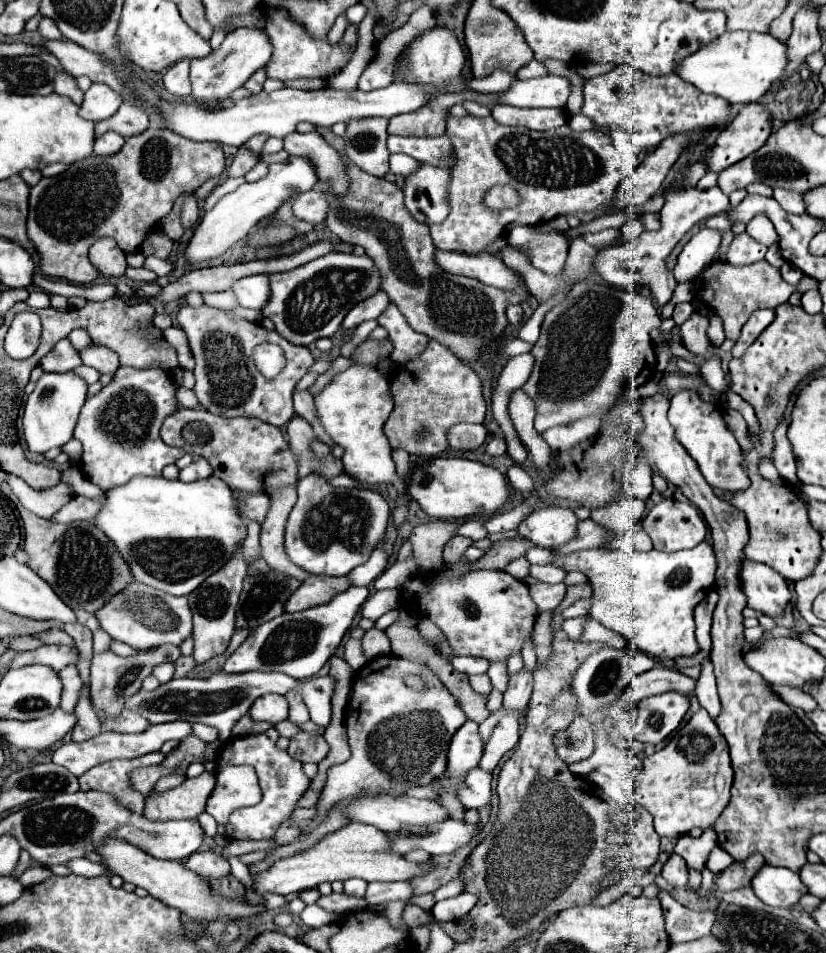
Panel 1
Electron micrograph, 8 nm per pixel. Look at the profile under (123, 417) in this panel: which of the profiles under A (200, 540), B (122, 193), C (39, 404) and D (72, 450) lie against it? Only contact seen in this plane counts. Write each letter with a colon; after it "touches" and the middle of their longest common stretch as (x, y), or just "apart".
A: touches (131, 478)
B: apart
C: touches (77, 417)
D: touches (80, 446)

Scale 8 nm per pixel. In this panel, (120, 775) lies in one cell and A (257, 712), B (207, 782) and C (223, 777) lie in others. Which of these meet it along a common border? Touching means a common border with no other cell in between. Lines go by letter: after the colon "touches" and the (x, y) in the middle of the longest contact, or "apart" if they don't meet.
A: apart
B: touches (144, 804)
C: apart

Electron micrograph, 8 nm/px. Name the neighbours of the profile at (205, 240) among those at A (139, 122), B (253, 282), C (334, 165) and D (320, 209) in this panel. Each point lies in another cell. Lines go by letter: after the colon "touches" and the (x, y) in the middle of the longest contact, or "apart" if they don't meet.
A: apart
B: apart
C: touches (312, 164)
D: touches (302, 193)

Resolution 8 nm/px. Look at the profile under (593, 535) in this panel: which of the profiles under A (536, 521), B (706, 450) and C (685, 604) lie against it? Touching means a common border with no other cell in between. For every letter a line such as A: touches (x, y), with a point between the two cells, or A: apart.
A: touches (570, 539)
B: apart
C: touches (577, 550)

